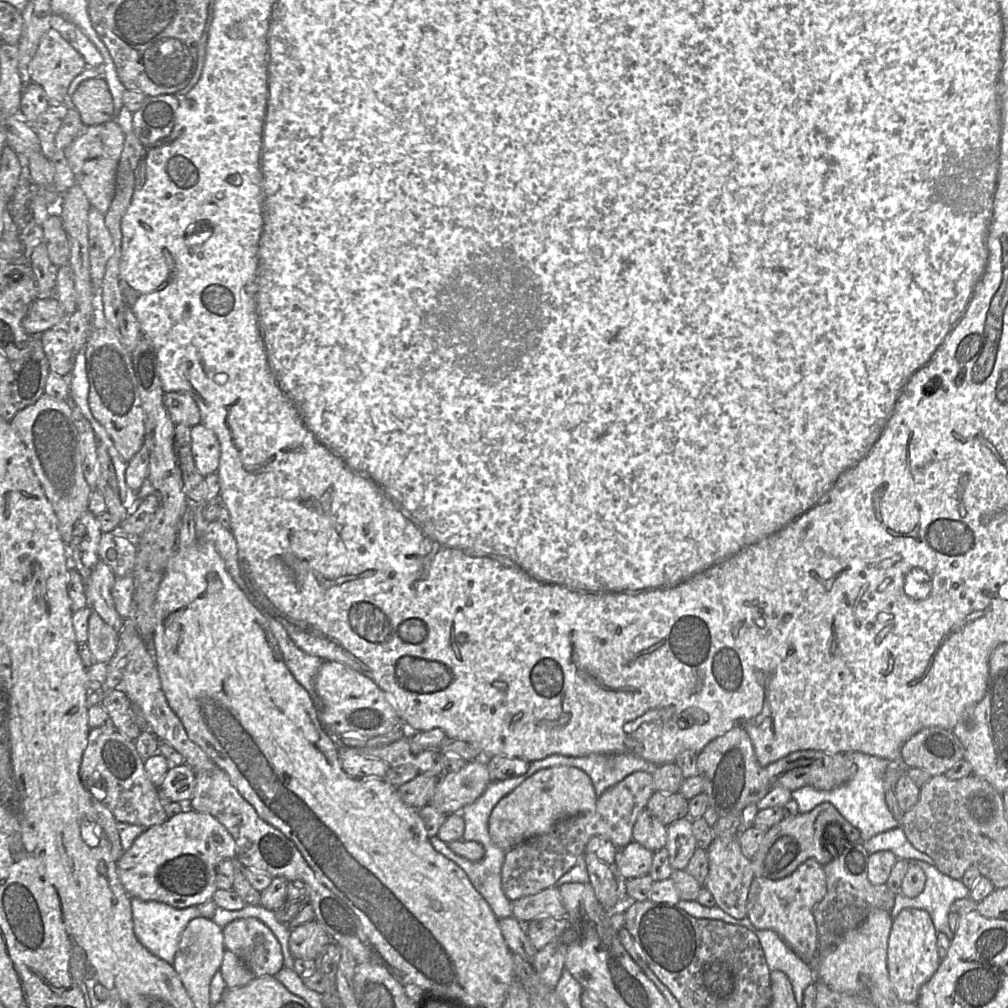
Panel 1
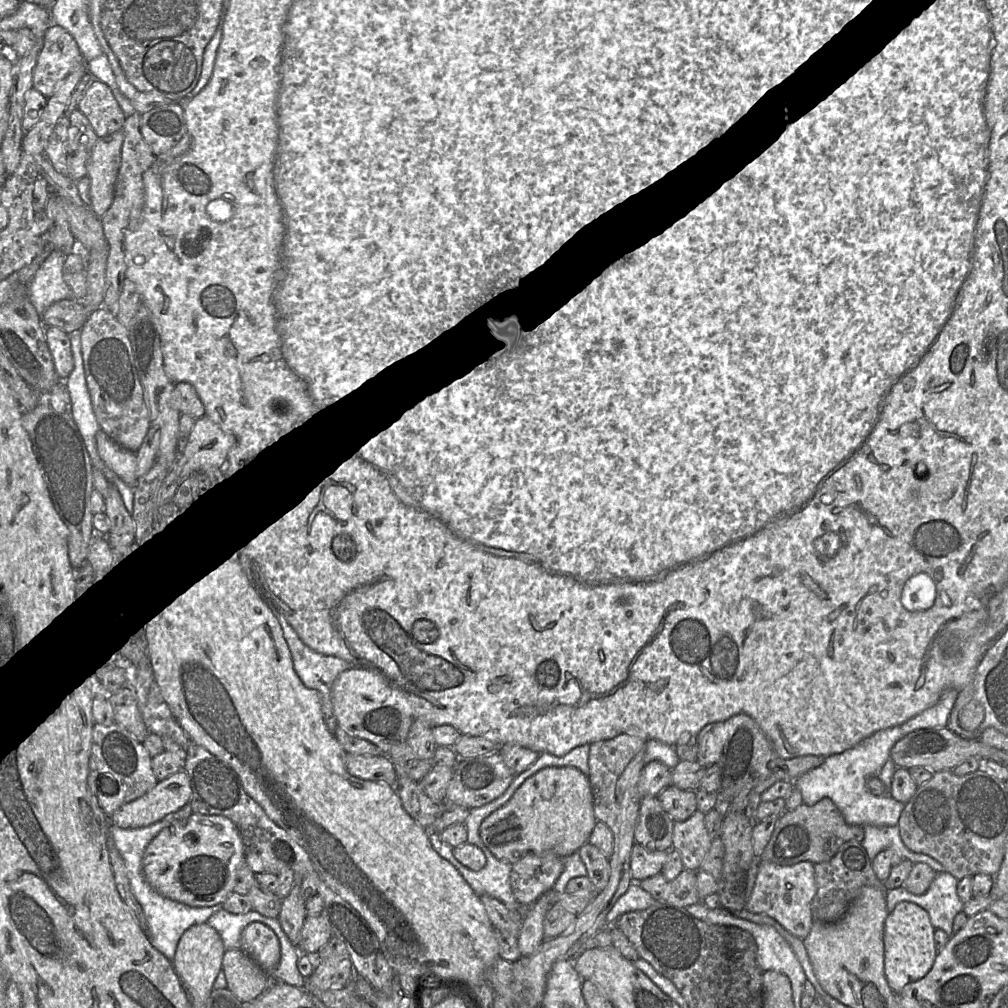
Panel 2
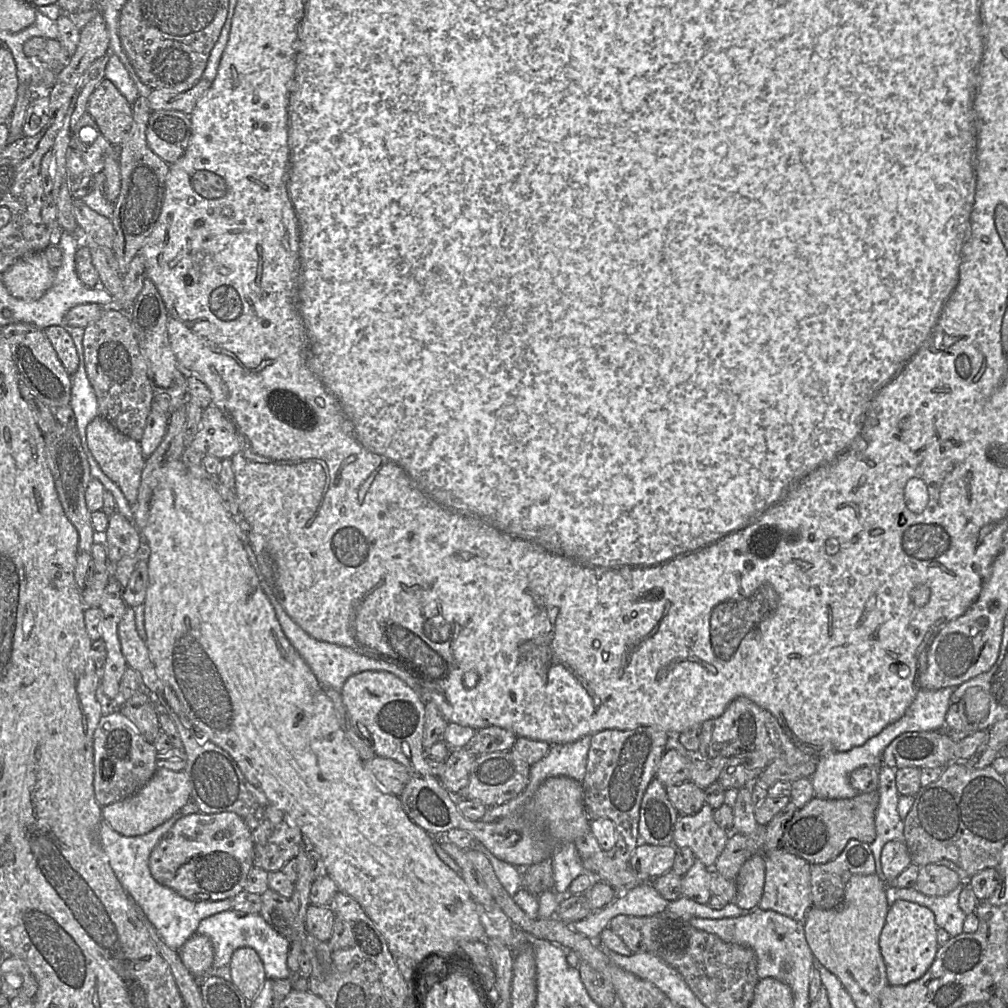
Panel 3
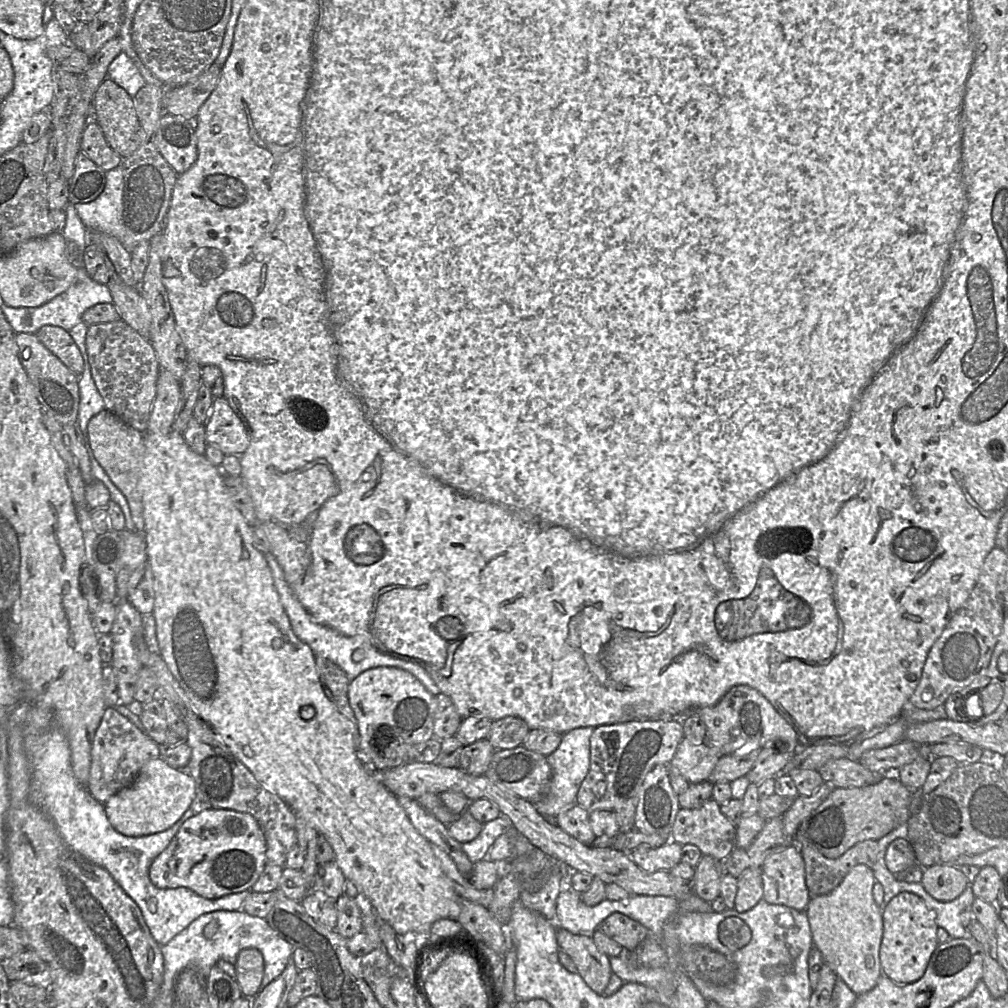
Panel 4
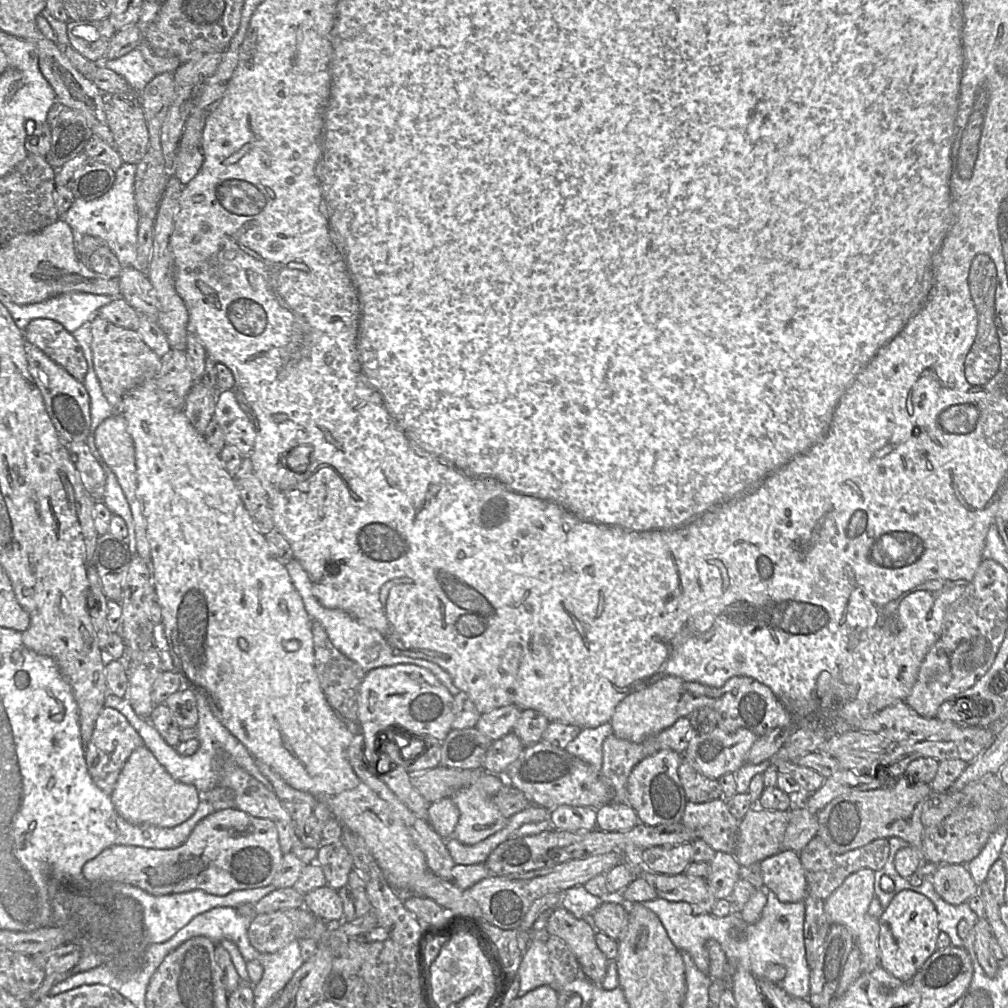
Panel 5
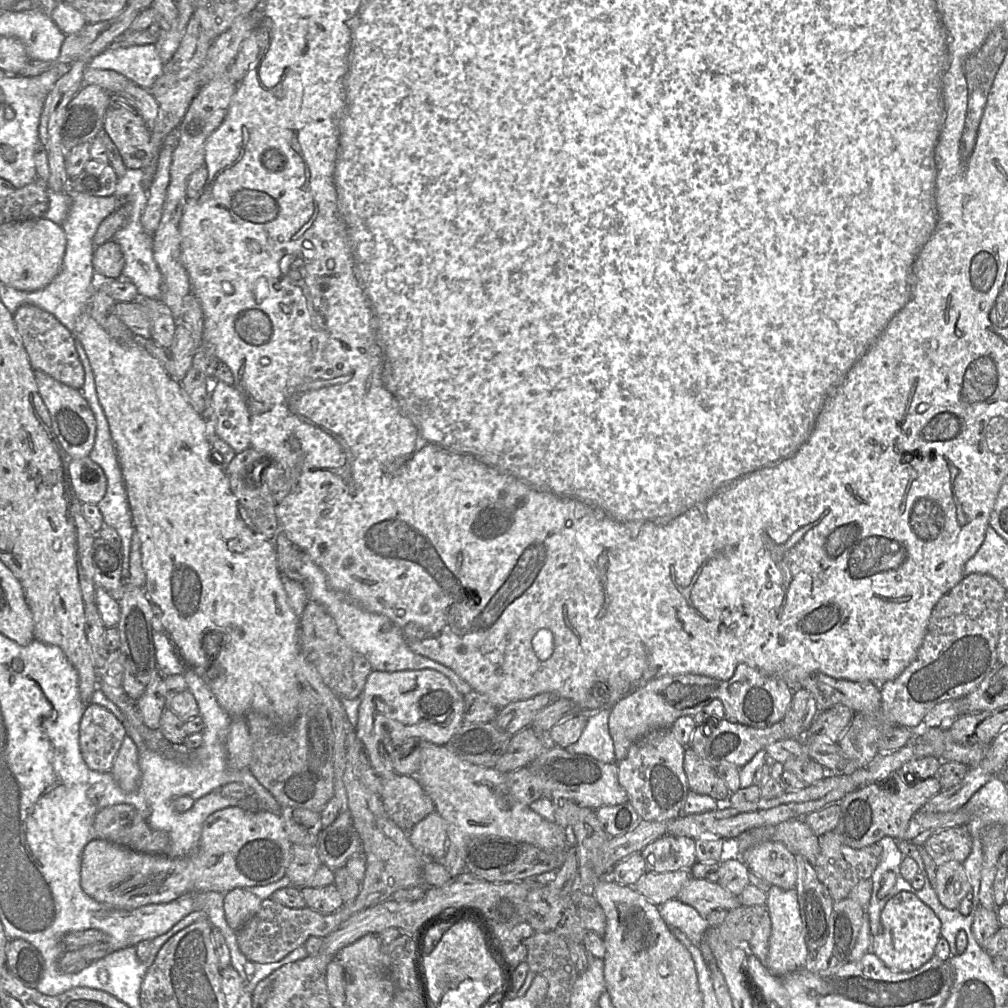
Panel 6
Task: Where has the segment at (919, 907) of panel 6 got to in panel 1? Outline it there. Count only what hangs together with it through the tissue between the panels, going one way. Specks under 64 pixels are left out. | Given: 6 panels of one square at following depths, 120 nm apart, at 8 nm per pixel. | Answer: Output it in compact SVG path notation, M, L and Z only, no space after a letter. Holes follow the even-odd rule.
M917 908L901 910L892 921L887 948L888 975L898 999L916 1003L921 987L935 974L940 961L937 931L929 913Z

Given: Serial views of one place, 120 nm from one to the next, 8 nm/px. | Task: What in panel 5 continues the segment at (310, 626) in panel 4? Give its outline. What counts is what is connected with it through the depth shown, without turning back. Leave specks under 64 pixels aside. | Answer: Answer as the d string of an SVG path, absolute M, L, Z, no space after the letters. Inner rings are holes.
M292 559L285 565L290 579L295 587L296 591L302 598L304 607L313 622L318 622L325 629L331 643L336 649L338 649L347 658L359 664L366 672L384 666L401 665L416 665L430 671L447 689L452 695L456 695L461 692L453 683L450 675L441 668L438 664L431 661L413 658L397 653L387 642L385 637L378 631L369 628L348 613L339 609L328 609L323 607L312 593L312 583L308 577L308 574L303 569L301 564Z

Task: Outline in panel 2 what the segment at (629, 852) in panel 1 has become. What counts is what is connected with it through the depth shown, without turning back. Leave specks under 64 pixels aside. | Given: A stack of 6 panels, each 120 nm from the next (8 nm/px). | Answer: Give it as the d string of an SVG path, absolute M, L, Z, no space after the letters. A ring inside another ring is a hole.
M635 842L631 851L630 872L634 882L640 882L661 872L668 852L650 850Z

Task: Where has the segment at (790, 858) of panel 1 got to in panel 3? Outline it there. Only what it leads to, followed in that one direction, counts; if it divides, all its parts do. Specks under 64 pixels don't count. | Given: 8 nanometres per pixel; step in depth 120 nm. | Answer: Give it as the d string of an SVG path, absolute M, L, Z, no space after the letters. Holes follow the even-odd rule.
M878 790L859 793L849 799L822 799L814 796L786 824L779 848L810 864L822 864L835 859L851 839L870 844L876 838L875 812L878 803Z

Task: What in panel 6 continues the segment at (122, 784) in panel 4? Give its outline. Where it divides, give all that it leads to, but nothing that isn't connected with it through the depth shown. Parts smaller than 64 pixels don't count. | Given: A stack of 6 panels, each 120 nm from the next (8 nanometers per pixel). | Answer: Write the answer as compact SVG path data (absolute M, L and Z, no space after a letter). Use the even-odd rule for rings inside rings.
M95 703L86 705L80 721L79 746L90 769L110 772L126 735L124 725L111 711Z

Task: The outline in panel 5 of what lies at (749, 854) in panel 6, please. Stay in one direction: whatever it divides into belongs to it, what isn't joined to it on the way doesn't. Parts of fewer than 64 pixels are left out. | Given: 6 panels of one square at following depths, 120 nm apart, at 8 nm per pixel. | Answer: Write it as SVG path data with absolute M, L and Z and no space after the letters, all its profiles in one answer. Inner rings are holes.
M783 850L759 864L766 891L772 891L783 903L803 902L807 895L807 882L797 852Z

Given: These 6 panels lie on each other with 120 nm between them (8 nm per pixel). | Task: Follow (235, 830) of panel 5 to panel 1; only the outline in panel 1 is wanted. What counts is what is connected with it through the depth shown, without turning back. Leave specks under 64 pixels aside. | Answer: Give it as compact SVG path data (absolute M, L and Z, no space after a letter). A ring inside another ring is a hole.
M187 809L161 825L145 829L117 860L117 872L131 898L185 909L213 898L217 865L235 857L236 843L229 831L210 814Z

